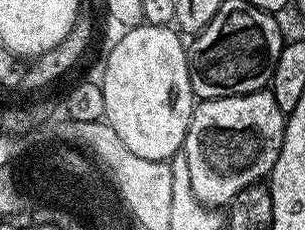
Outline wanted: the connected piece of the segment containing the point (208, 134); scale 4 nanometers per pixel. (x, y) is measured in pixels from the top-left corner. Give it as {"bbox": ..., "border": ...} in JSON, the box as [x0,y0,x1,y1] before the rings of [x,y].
{"bbox":[184,88,287,208],"border":[[[266,88],[251,94],[239,94],[237,98],[207,98],[199,101],[194,107],[184,143],[188,176],[192,180],[192,192],[196,192],[196,198],[206,206],[222,208],[233,200],[236,192],[261,183],[280,156],[286,135],[286,119],[287,115],[282,113],[274,95]]]}

